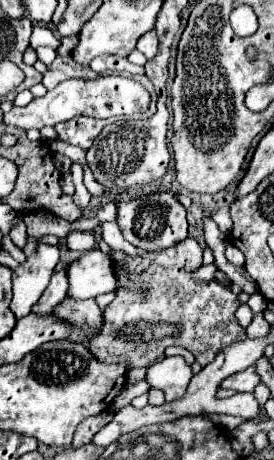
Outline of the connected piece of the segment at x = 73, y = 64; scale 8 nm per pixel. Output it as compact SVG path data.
M71 54L63 57L57 56L47 66L47 72L43 74L43 86L47 90L55 88L56 85L67 79L80 78L92 80L98 77L98 74L93 72L90 67L79 66L79 63L71 58Z

